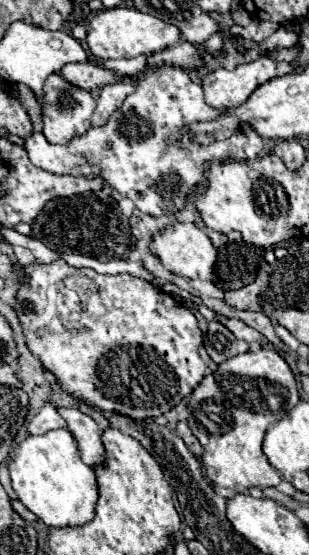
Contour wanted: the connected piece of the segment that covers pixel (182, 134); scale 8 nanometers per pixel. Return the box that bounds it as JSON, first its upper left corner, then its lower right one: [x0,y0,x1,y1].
[24,66,268,216]

